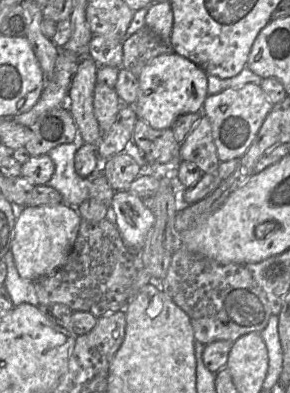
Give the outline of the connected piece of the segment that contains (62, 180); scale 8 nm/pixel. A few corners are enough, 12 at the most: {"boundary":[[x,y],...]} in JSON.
{"boundary":[[83,141],[48,153],[55,172],[47,185],[77,209],[89,198],[108,208],[116,225],[113,188],[102,171],[83,178],[74,158]]}

